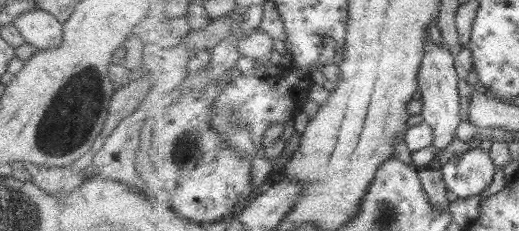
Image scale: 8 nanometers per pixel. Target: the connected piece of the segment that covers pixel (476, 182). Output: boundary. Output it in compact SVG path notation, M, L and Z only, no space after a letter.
M475 147L451 157L441 169L450 192L458 198L471 198L491 186L495 167L490 151Z

